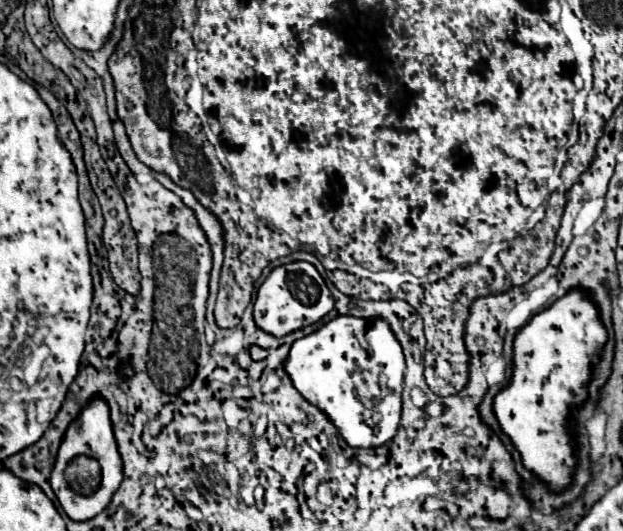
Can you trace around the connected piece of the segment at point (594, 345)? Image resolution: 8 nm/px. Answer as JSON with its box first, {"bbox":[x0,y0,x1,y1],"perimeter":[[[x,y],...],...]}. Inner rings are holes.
{"bbox":[493,290,607,490],"perimeter":[[[571,290],[563,298],[559,298],[551,308],[535,314],[515,336],[515,370],[509,386],[505,386],[493,402],[493,410],[505,434],[513,440],[517,450],[521,452],[523,464],[527,470],[535,472],[541,480],[545,480],[553,490],[561,490],[569,486],[571,474],[575,468],[575,454],[571,444],[571,422],[569,422],[569,406],[579,404],[587,398],[585,382],[591,374],[591,364],[597,362],[597,354],[607,340],[607,332],[599,322],[599,310],[589,300],[583,290]]]}

